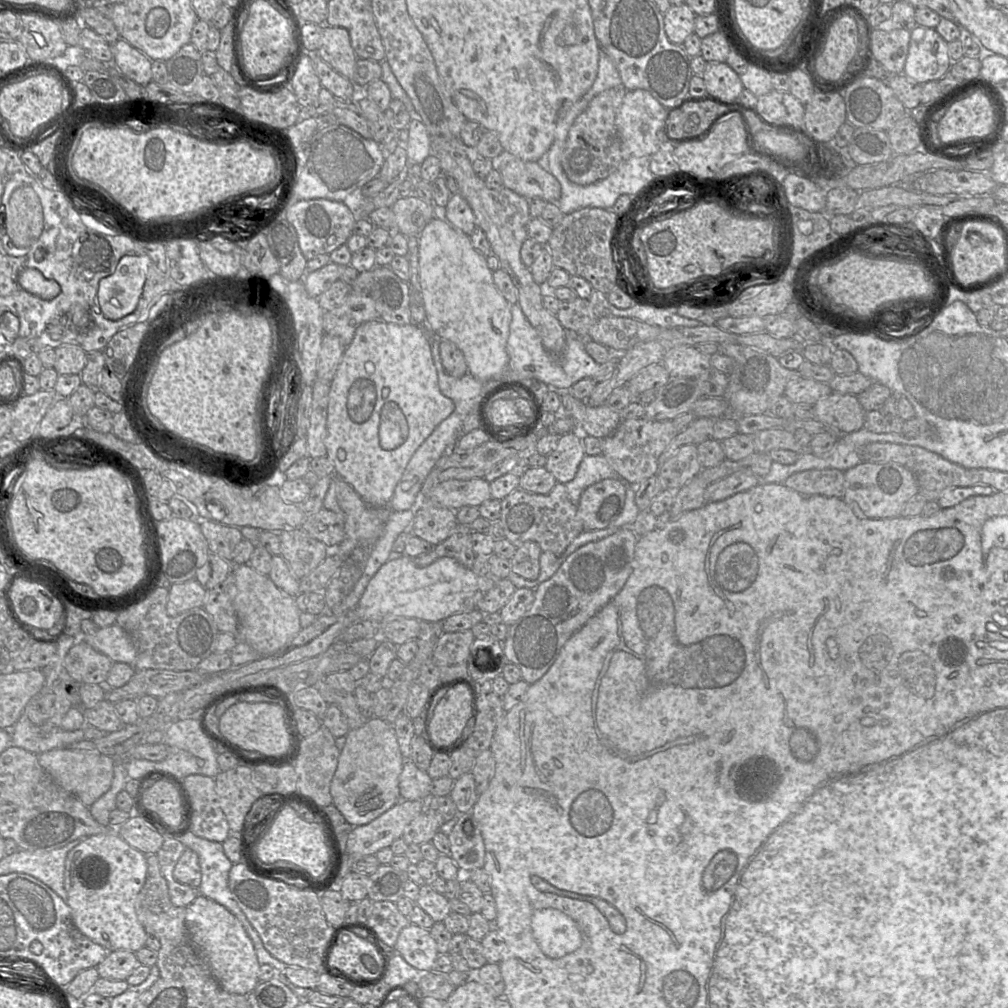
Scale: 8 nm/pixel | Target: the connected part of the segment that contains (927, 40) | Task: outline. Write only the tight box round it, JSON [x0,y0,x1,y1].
[903,25,952,84]

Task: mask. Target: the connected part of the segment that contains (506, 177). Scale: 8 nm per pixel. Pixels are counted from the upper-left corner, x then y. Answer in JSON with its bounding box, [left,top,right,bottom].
[499,158,560,203]

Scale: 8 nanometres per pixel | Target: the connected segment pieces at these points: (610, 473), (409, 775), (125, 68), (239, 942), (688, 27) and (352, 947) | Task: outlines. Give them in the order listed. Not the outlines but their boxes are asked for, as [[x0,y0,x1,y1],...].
[[566,455,620,506],[399,761,432,800],[111,38,152,86],[185,894,260,994],[663,3,696,45],[329,931,385,978]]

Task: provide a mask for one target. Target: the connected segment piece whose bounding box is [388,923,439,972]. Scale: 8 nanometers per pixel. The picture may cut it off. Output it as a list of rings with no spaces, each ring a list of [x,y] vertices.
[[[412,923],[401,930],[394,947],[388,949],[399,953],[419,972],[434,970],[434,963],[439,956],[430,931]]]

